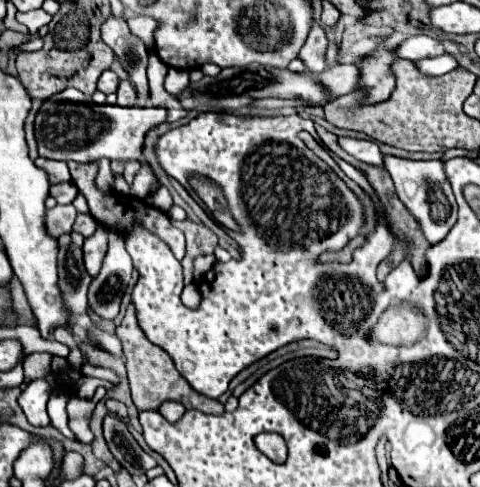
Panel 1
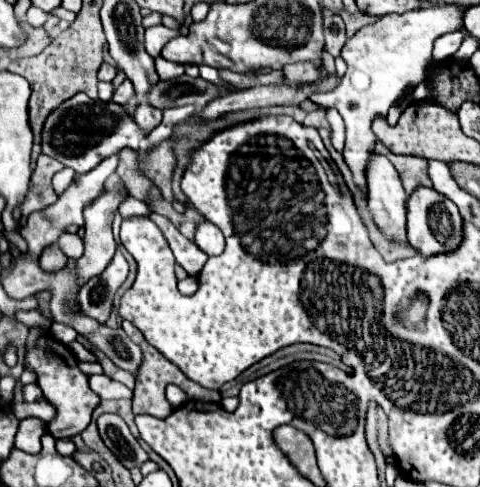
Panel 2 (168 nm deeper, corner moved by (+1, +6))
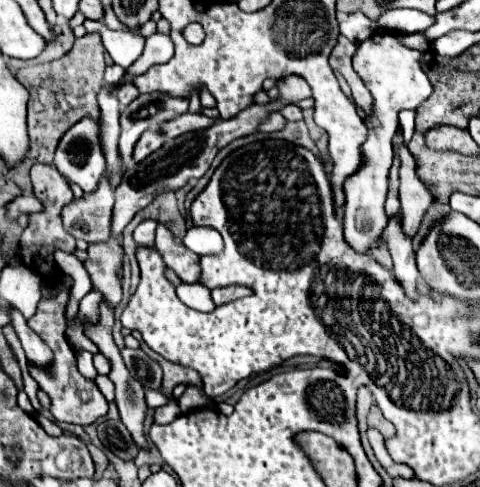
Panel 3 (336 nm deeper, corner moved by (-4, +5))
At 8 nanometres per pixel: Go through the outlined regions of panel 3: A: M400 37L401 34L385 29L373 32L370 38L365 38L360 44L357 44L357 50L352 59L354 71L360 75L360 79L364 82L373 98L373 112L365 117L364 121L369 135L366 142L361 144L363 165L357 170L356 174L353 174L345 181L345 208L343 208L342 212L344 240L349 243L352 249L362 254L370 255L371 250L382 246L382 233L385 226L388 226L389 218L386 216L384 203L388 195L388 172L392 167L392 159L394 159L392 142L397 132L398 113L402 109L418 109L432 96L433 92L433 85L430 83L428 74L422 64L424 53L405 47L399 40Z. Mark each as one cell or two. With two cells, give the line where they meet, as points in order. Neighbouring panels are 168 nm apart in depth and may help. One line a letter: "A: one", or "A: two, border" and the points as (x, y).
A: one

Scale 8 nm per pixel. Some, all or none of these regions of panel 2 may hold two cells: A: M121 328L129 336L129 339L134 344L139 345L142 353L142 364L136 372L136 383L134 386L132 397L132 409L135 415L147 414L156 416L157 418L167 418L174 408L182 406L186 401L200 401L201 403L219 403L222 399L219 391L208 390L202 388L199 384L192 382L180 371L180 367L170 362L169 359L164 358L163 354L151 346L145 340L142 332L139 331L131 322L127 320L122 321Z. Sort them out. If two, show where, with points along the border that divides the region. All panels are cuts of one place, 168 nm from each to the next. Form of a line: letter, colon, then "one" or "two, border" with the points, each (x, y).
A: two, border (189, 399), (175, 384), (170, 383), (165, 389), (165, 397), (173, 408)

